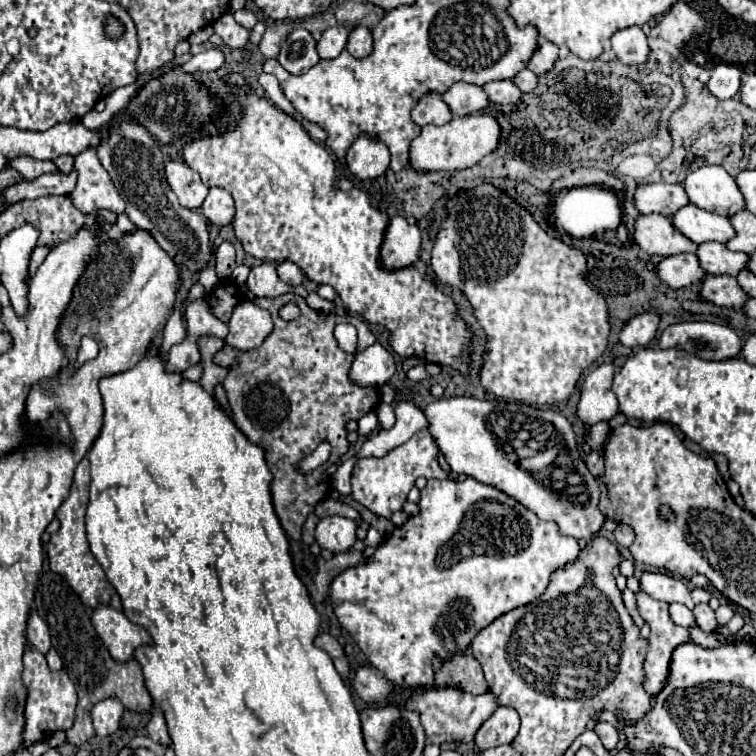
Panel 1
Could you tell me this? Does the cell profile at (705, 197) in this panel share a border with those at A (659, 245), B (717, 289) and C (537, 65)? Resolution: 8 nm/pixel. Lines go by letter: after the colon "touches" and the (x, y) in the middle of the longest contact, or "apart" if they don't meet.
A: apart
B: apart
C: apart

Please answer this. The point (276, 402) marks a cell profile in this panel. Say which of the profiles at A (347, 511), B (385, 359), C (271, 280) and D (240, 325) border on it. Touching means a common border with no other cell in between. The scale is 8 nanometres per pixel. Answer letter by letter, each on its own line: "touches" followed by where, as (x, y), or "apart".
A: touches (319, 502)
B: touches (353, 382)
C: touches (282, 295)
D: touches (265, 338)

